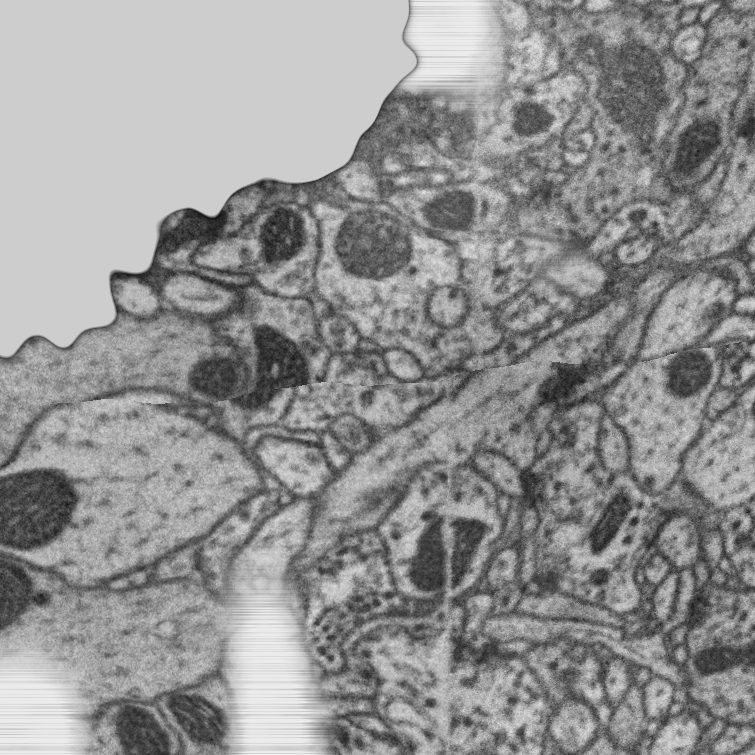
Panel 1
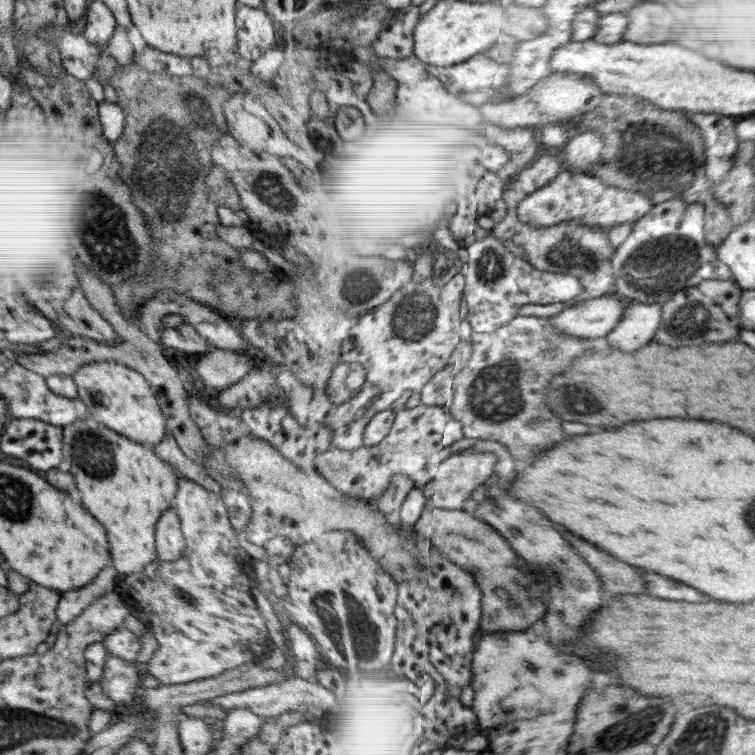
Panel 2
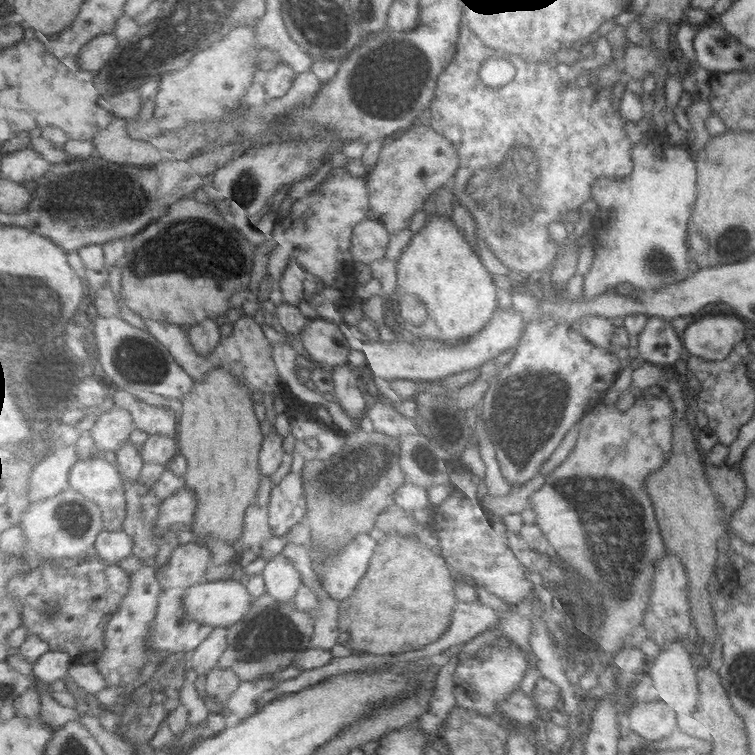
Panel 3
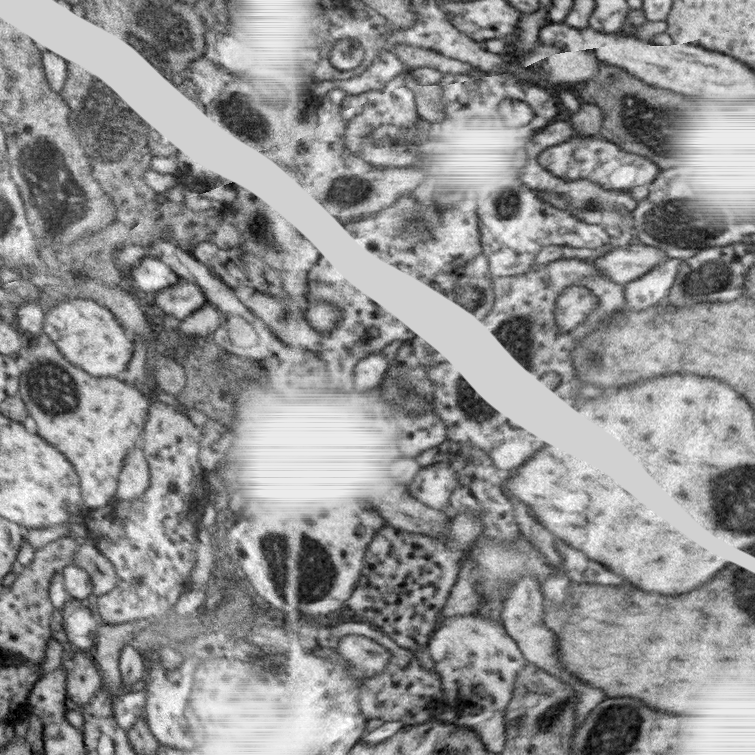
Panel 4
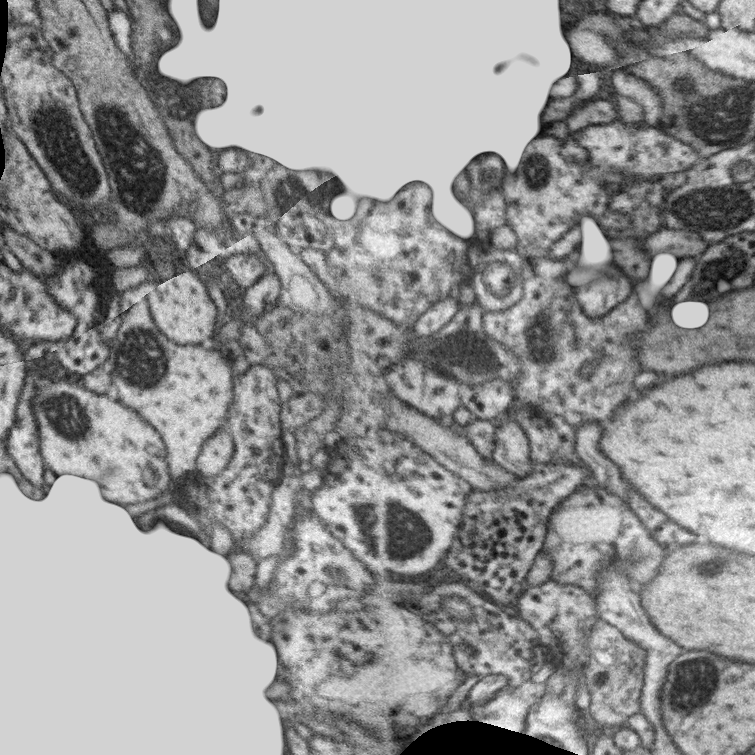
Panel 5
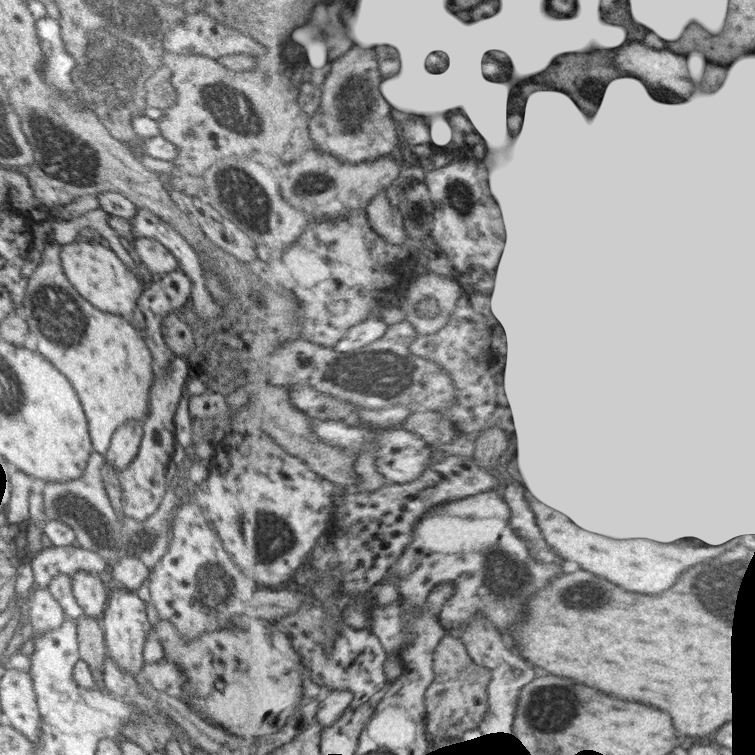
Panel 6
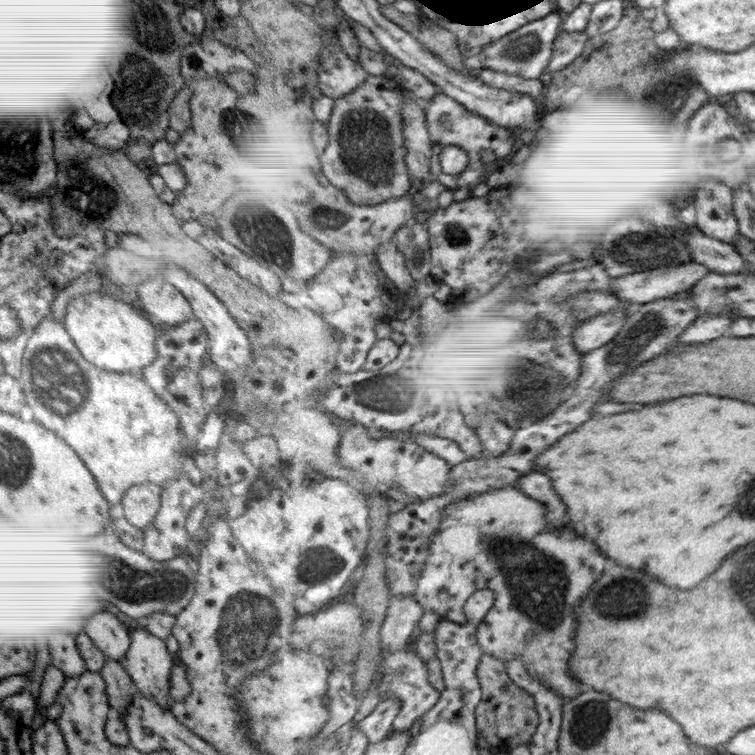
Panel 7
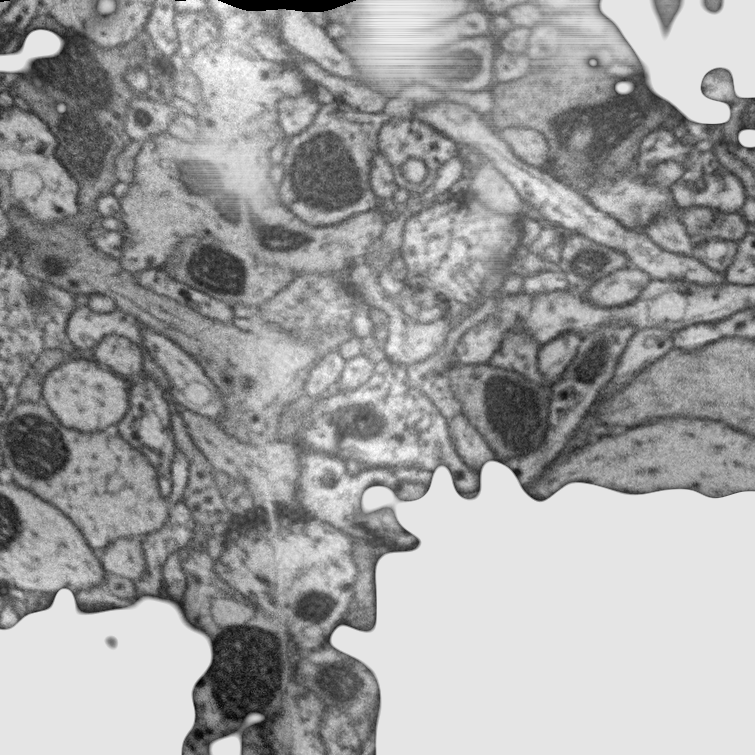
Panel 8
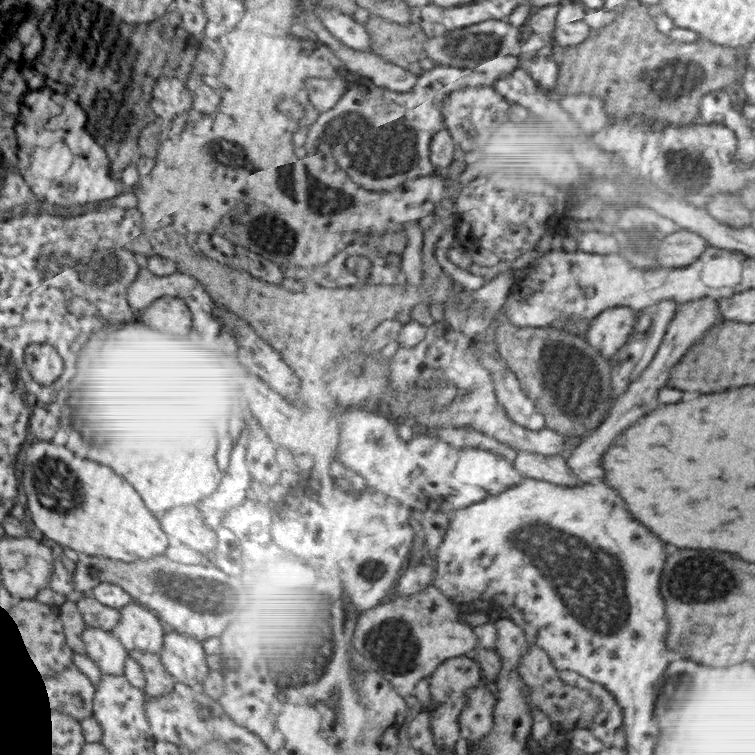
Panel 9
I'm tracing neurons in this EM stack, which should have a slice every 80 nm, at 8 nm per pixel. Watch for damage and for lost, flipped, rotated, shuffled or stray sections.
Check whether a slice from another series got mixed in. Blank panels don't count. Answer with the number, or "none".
3

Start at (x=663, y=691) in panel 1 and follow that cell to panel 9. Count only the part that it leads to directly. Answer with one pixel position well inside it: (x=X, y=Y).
(x=109, y=655)

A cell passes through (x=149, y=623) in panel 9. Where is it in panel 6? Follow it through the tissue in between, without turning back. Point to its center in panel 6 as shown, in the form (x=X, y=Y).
(x=89, y=594)

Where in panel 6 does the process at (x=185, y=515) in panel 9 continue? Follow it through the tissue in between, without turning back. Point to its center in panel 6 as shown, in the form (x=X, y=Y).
(x=125, y=446)

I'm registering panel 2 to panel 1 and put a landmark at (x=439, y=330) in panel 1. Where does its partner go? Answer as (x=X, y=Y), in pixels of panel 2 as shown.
(x=350, y=403)

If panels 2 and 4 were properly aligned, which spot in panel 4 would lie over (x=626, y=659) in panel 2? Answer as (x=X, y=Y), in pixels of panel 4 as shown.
(x=554, y=646)

